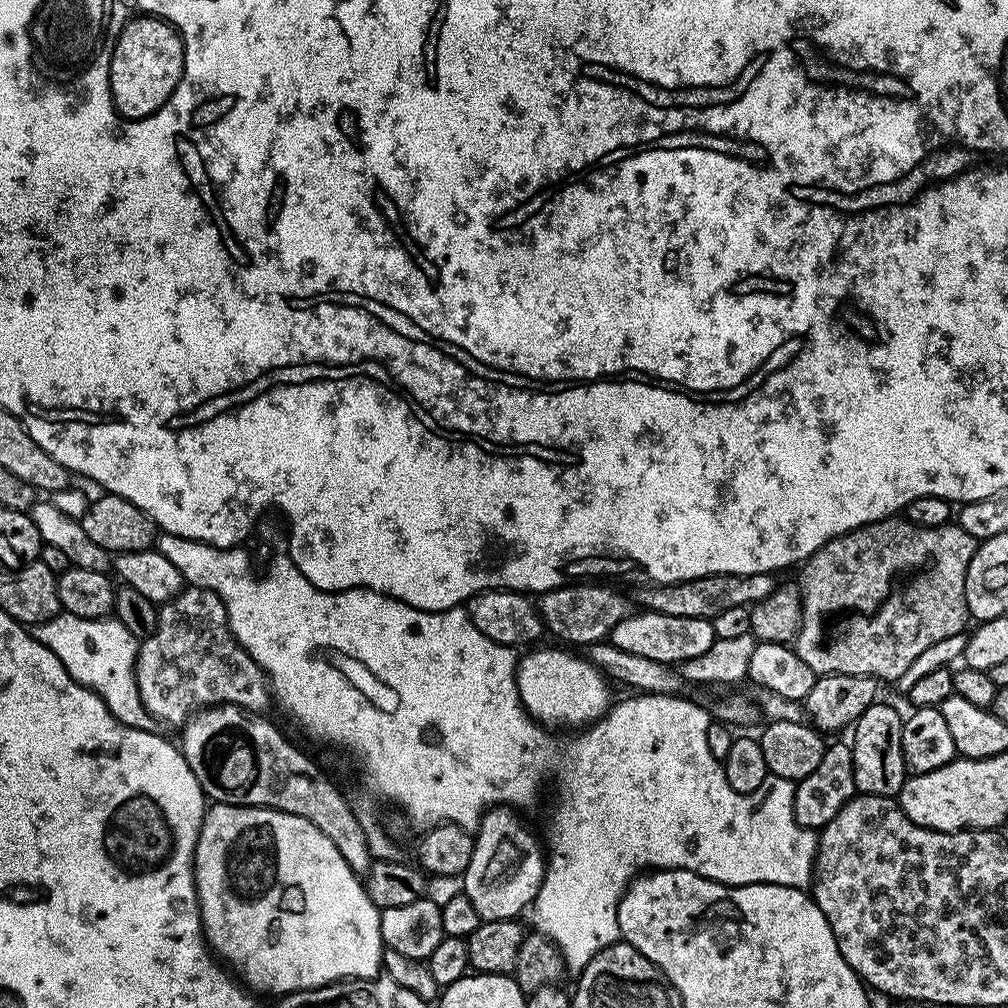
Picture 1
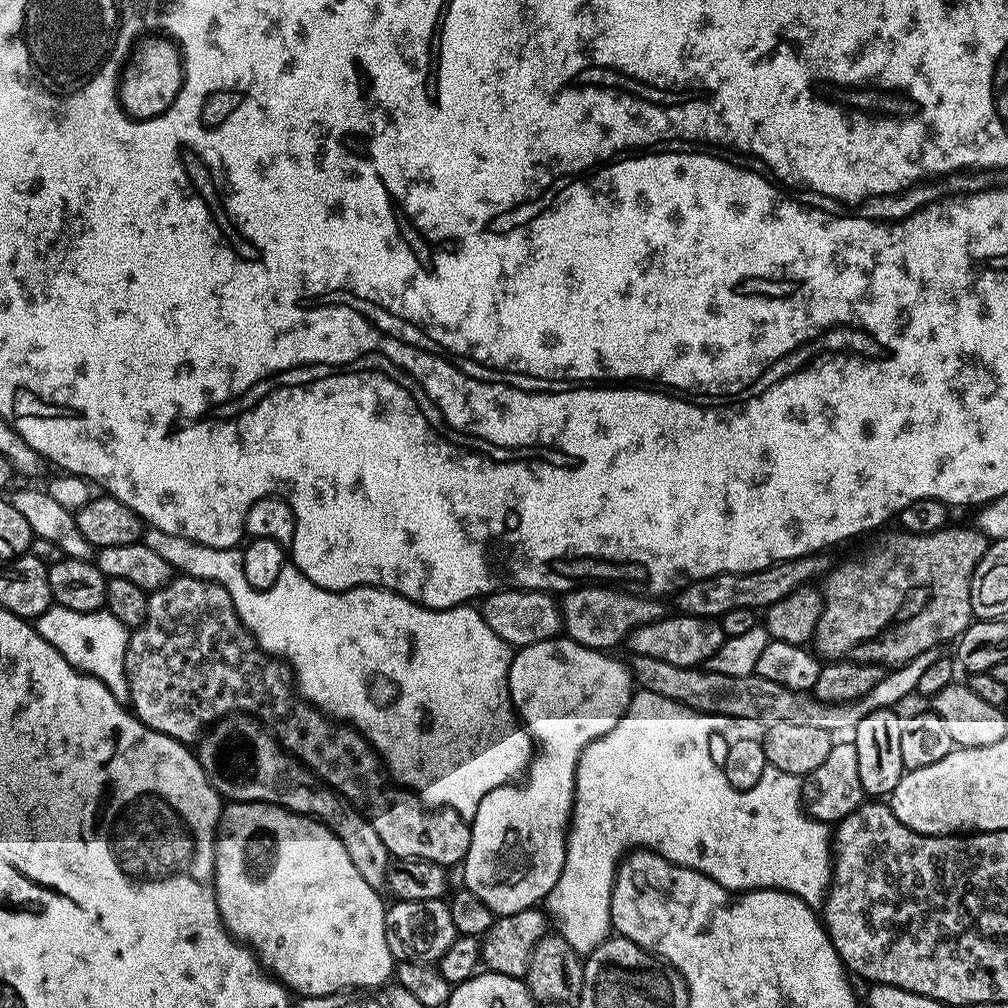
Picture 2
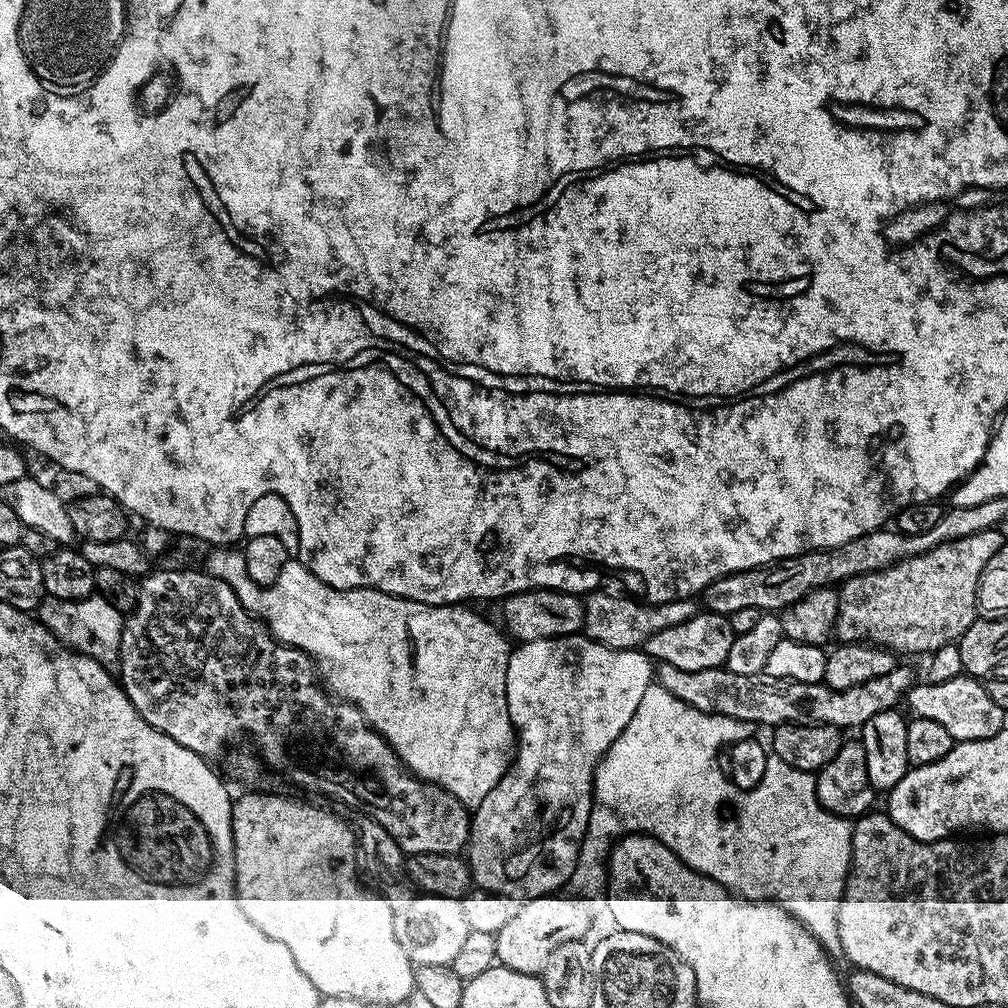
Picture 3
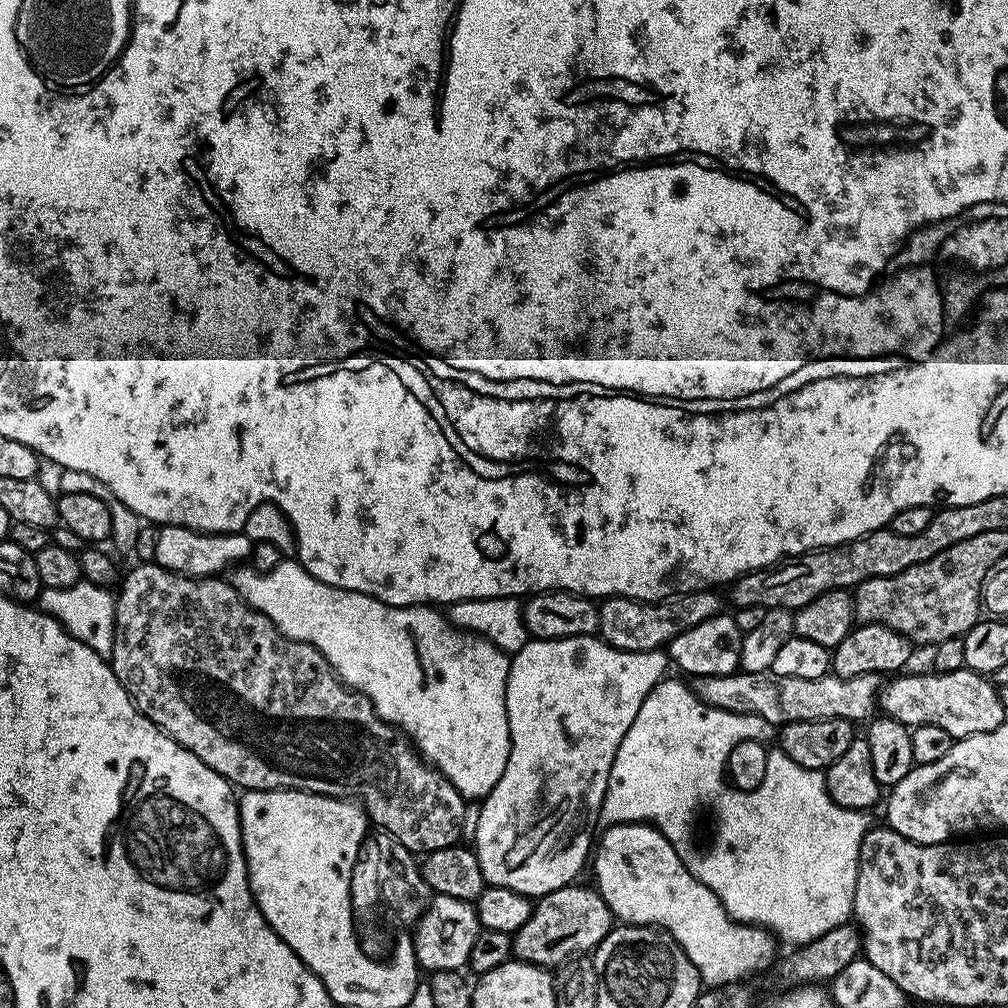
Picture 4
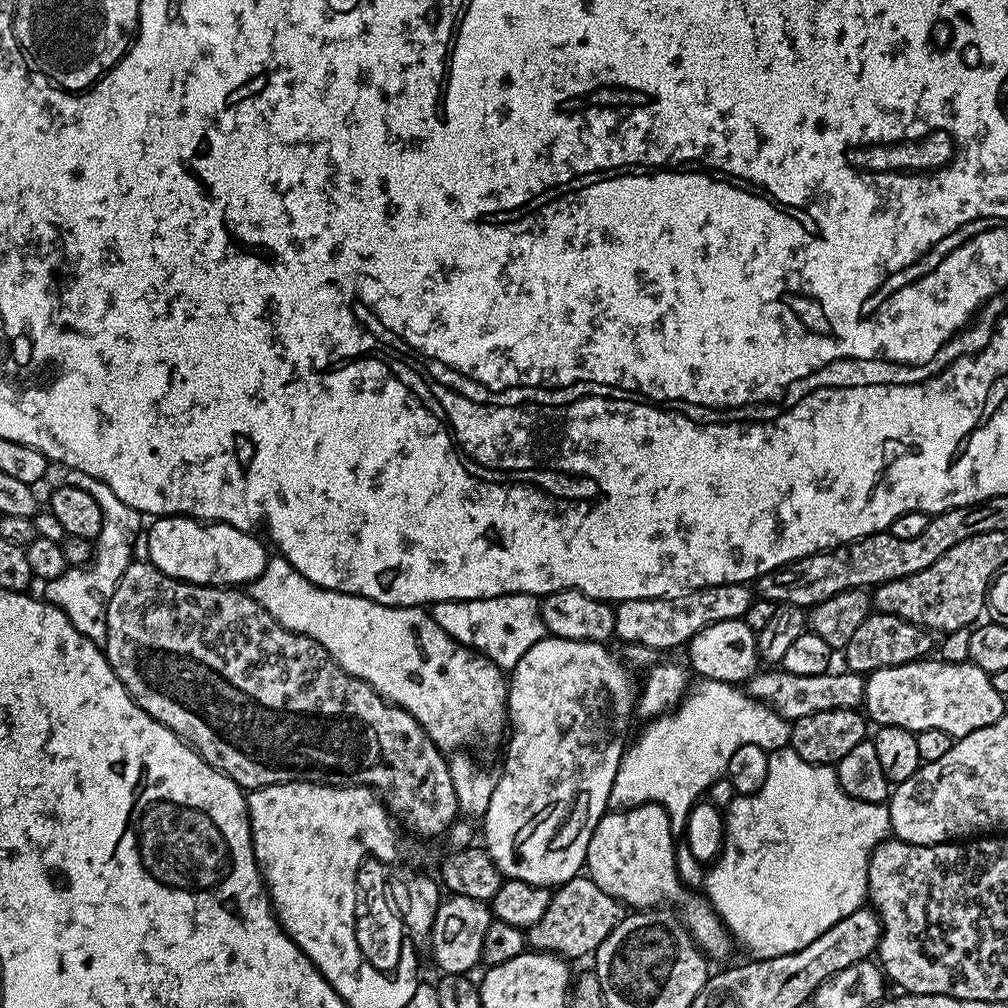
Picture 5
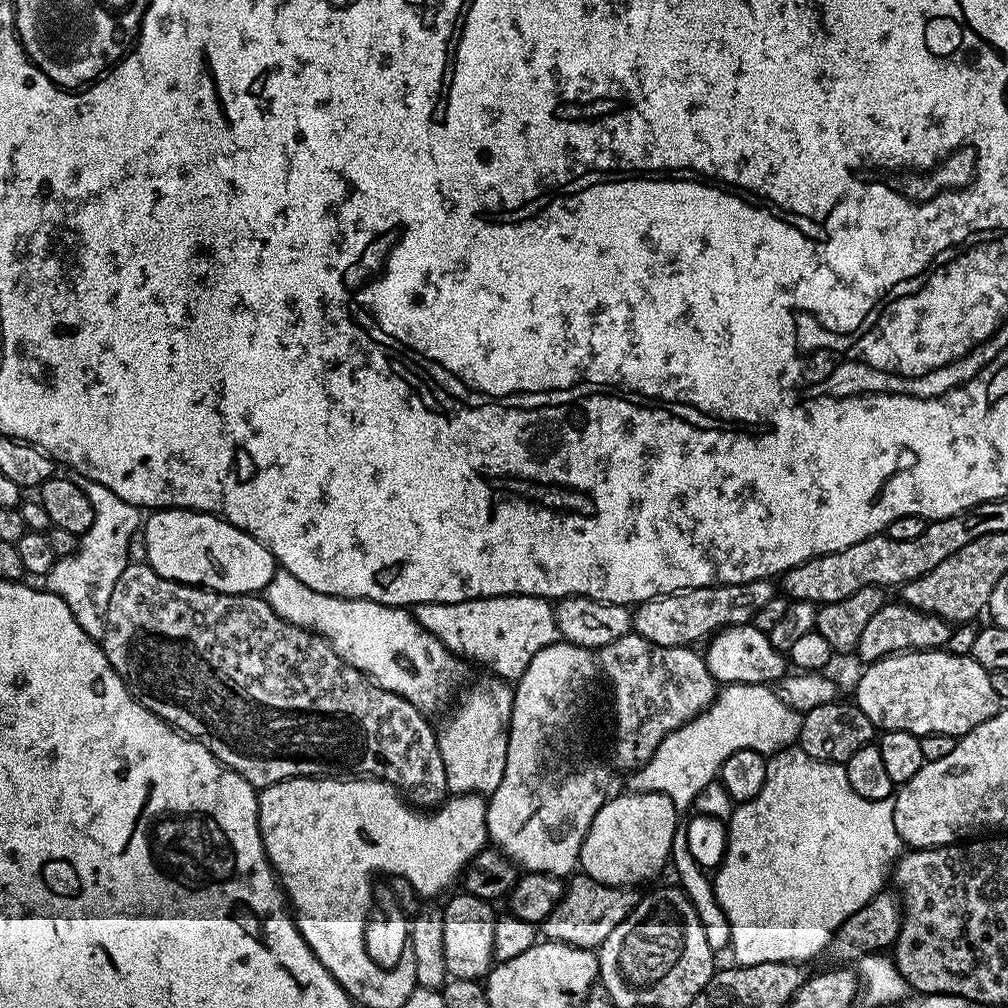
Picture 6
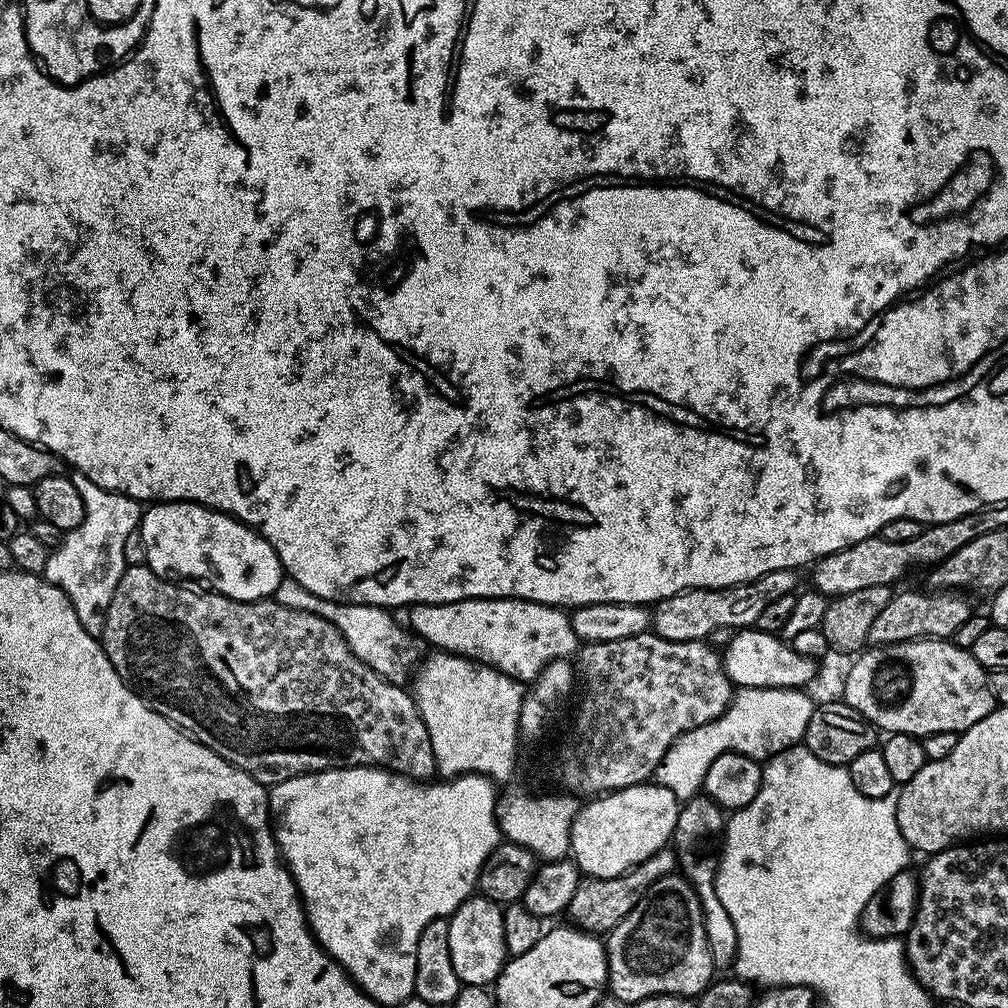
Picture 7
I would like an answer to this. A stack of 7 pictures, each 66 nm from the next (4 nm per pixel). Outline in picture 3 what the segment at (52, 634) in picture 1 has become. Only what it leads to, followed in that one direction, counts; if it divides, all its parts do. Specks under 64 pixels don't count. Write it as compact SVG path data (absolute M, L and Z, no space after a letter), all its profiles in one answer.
M99 594L87 596L85 600L58 601L46 598L38 609L38 619L72 651L80 652L105 666L115 665L119 661L120 639L126 616Z

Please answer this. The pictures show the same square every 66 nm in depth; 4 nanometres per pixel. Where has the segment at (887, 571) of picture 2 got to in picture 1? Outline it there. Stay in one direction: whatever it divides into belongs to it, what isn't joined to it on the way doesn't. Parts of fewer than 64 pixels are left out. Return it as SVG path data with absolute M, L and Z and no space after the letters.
M889 518L873 524L864 524L852 532L826 542L813 556L803 561L799 569L801 570L798 583L802 594L802 626L794 641L798 658L802 658L802 662L806 662L806 666L810 666L810 670L814 670L817 676L850 674L851 676L873 676L877 682L884 682L884 680L896 682L924 650L929 649L936 642L941 642L944 638L950 638L951 635L965 631L964 623L969 623L970 620L966 606L966 574L977 547L978 542L973 536L966 534L966 530L962 530L959 523L949 522L937 528L927 528L914 526L903 518Z

